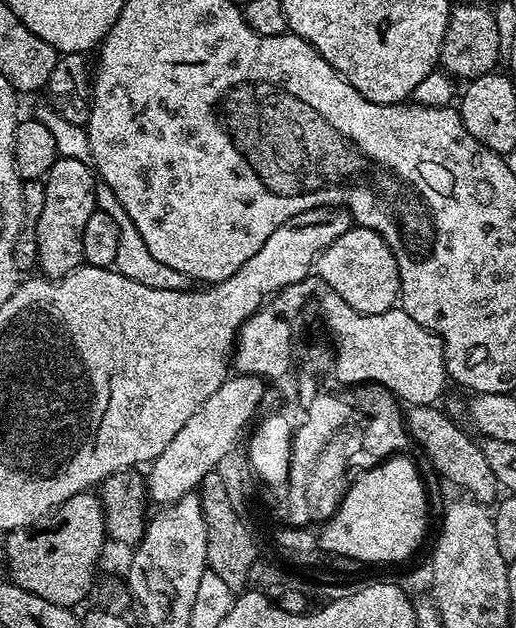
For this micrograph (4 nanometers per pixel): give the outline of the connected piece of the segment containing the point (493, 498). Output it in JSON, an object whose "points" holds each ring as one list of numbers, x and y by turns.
{"points":[[436,405,409,406,404,411,405,428,410,439,414,443,418,442,425,449,430,464,451,485,466,490,469,493,466,495,472,501,482,504,496,503,499,498,499,487,495,480,495,472,491,472,491,464,487,464,487,456,483,456,481,442,468,429,460,430,443,411,437,409]]}

